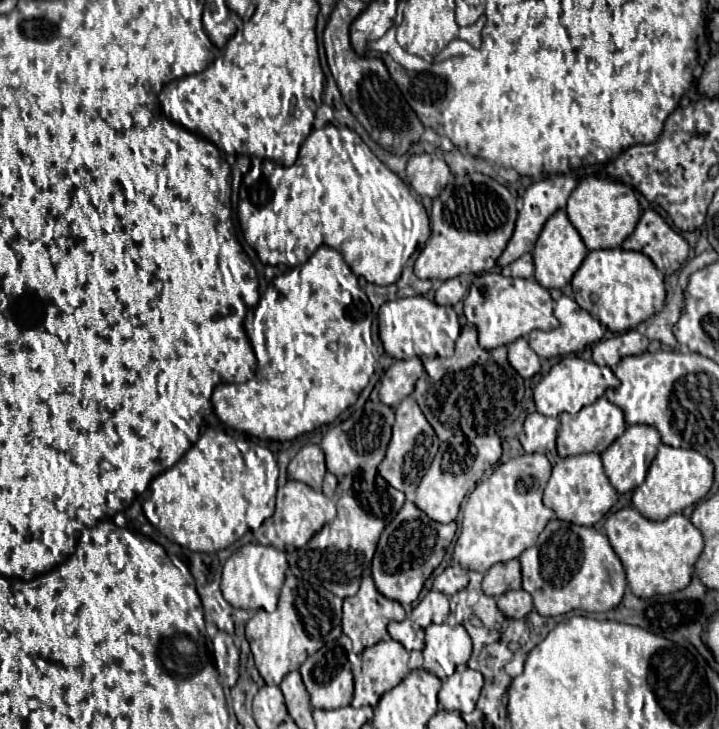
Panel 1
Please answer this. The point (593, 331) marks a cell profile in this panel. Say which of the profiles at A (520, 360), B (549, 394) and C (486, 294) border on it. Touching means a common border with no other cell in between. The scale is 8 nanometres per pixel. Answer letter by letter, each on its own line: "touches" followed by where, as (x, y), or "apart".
A: touches (533, 349)
B: touches (570, 354)
C: touches (556, 319)

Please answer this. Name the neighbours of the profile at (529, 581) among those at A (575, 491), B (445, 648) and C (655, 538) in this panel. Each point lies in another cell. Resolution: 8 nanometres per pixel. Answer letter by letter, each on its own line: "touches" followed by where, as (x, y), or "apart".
A: touches (572, 524)
B: apart
C: touches (617, 556)

